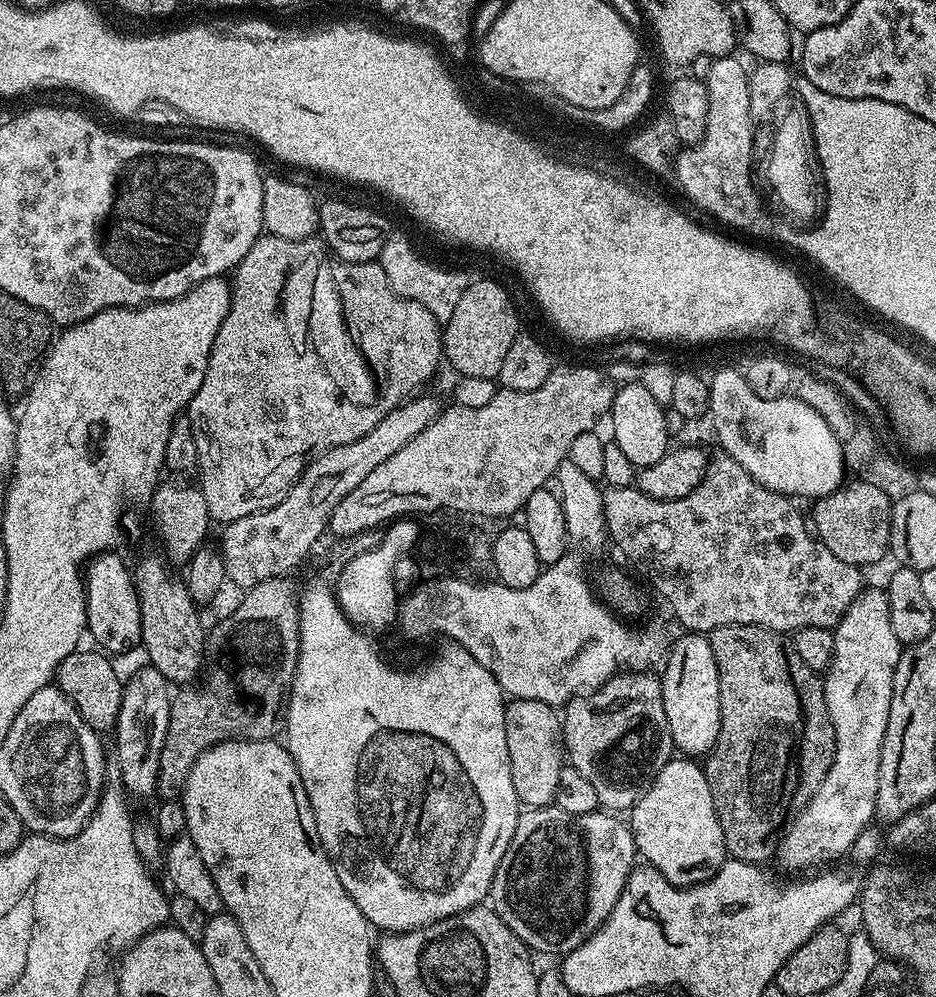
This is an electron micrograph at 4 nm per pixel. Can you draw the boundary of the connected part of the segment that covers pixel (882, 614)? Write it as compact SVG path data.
M865 587L837 622L832 637L834 654L828 671L823 673L822 683L826 710L830 710L830 722L834 722L836 753L826 778L822 778L822 786L818 786L812 795L812 801L799 809L779 837L780 848L778 844L774 856L780 859L786 871L792 872L788 874L828 866L839 856L847 857L858 834L869 828L876 816L878 762L886 722L890 718L894 670L902 651L890 626L887 591L883 587Z

